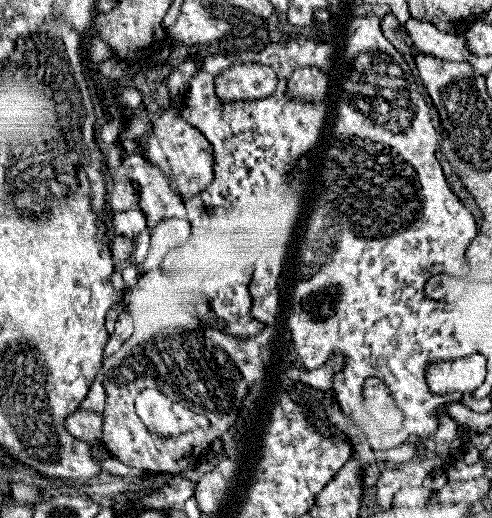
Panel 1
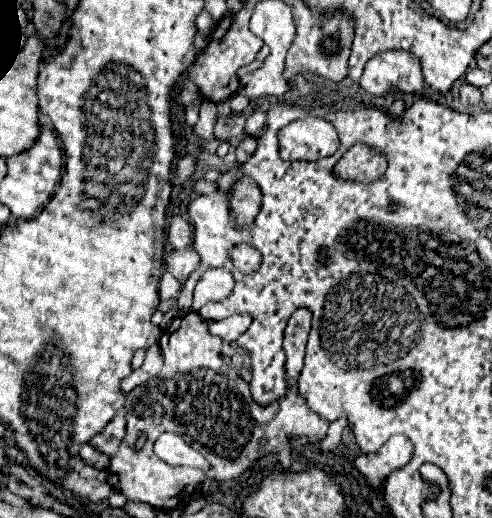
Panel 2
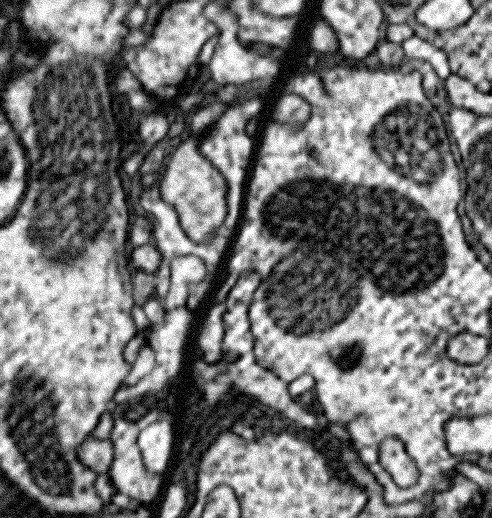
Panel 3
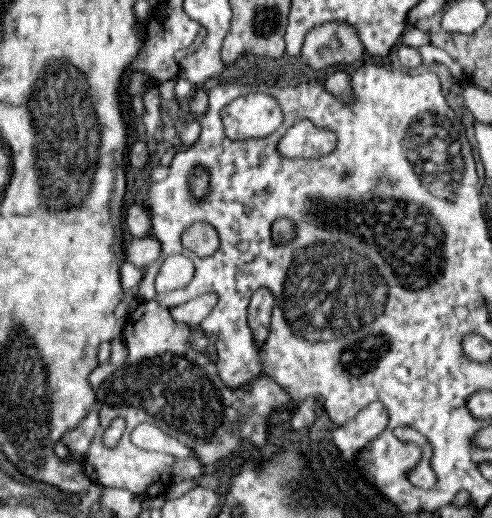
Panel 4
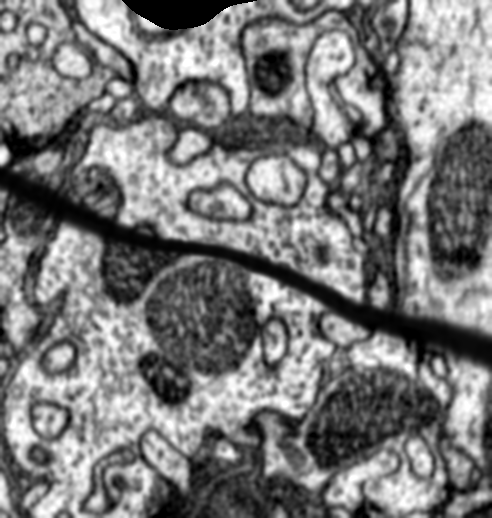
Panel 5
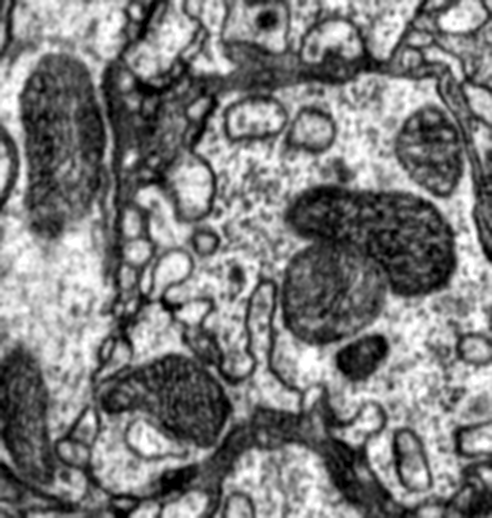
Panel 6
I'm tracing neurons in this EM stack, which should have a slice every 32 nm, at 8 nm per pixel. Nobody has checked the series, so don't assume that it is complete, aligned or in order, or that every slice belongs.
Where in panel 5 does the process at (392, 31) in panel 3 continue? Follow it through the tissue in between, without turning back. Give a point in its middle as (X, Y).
(119, 89)

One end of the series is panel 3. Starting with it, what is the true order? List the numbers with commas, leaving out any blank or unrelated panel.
3, 1, 6, 2, 4, 5

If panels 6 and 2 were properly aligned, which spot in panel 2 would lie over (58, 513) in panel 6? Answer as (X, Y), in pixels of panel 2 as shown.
(76, 516)

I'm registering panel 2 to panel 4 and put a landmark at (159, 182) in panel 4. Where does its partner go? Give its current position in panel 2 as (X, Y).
(208, 196)

